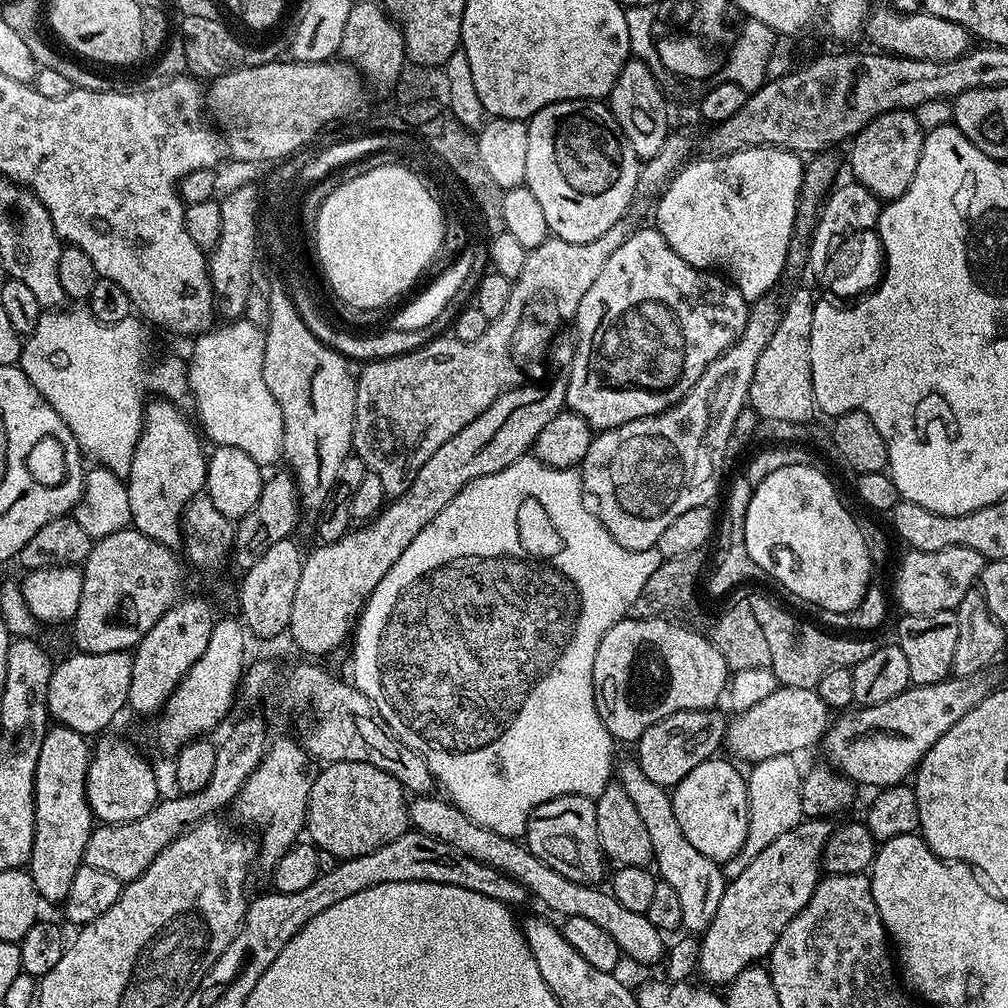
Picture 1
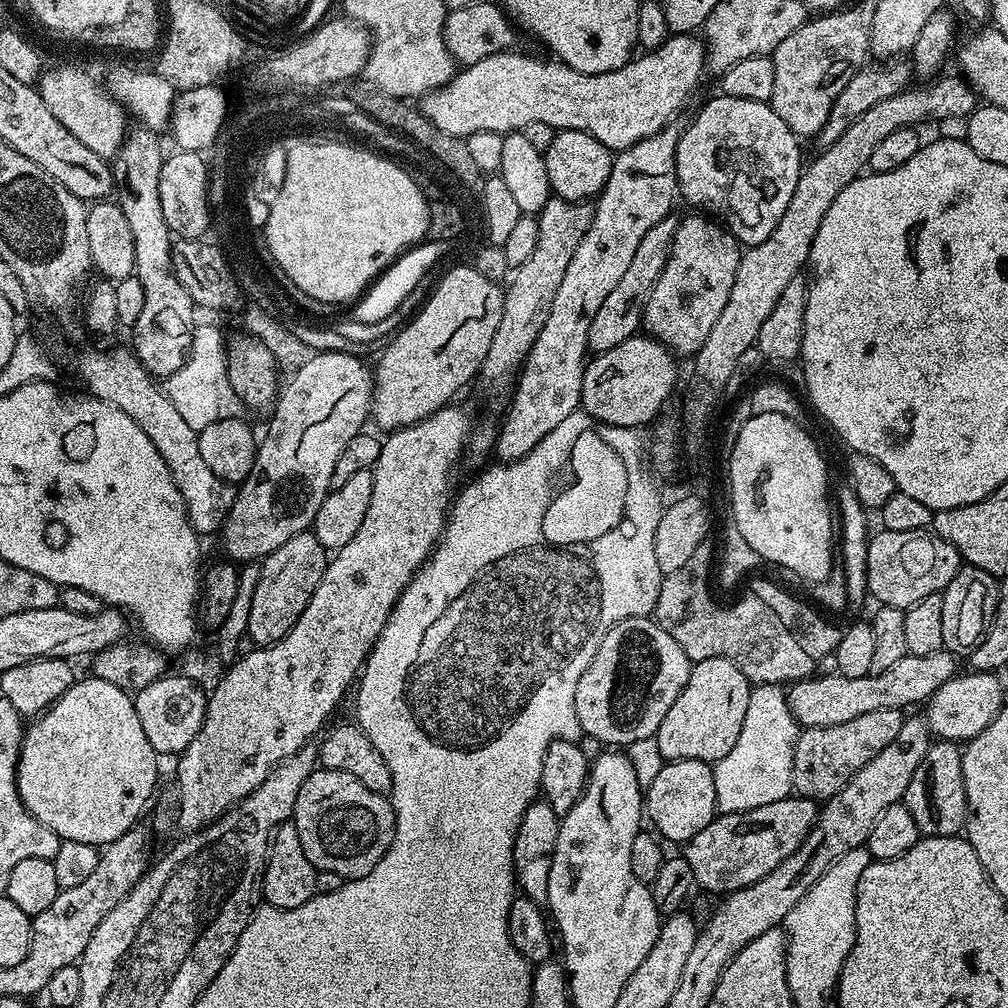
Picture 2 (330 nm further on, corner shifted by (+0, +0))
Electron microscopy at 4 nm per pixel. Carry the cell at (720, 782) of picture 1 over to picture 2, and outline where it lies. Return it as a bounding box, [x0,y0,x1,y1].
[646,760,718,846]

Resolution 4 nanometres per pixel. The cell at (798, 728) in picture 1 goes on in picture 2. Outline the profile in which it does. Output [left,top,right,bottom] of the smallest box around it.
[926,670,1006,742]

